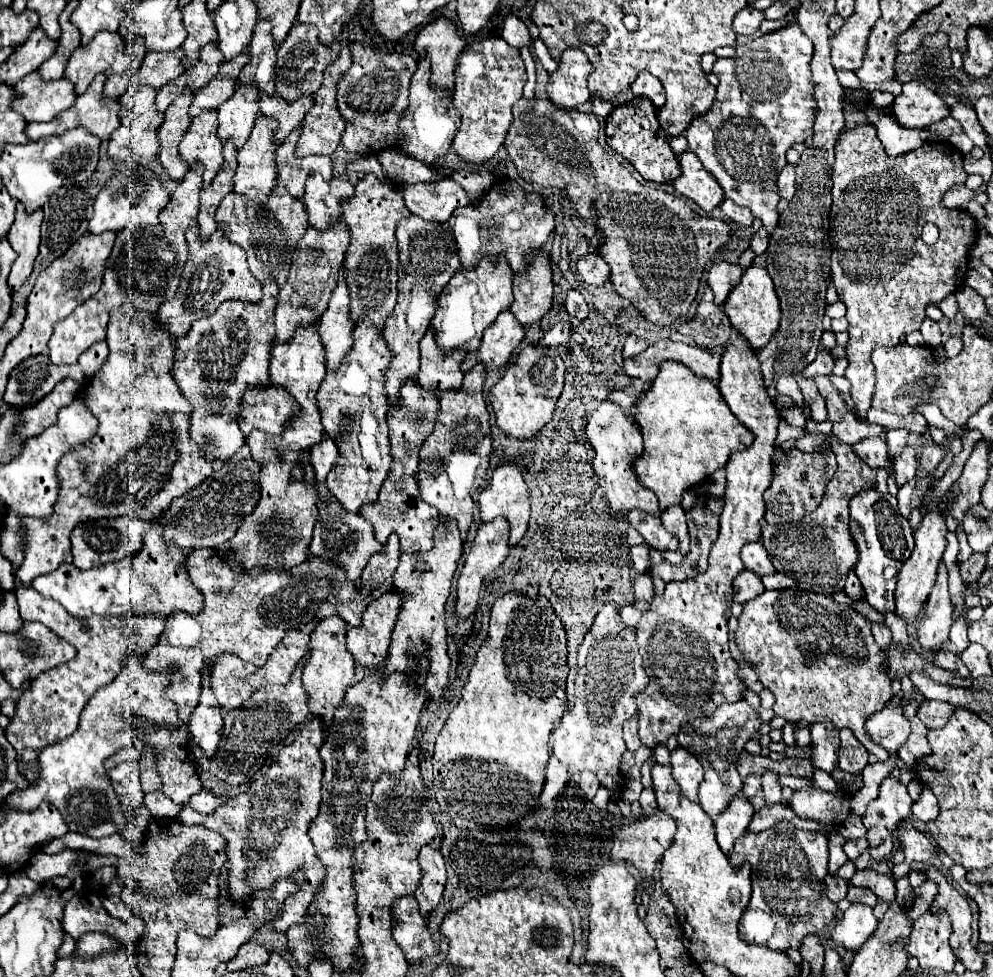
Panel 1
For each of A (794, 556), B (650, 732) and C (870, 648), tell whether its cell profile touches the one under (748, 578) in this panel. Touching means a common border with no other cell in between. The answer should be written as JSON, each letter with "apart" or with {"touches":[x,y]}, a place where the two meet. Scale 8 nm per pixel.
{"A":"apart","B":{"touches":[732,586]},"C":{"touches":[755,597]}}

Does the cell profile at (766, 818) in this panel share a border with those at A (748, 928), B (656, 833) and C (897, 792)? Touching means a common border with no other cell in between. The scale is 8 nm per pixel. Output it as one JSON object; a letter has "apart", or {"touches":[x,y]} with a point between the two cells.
{"A":{"touches":[787,824]},"B":"apart","C":"apart"}

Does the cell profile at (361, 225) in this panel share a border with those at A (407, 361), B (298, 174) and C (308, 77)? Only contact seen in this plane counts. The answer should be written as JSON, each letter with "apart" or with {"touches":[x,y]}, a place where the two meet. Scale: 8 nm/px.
{"A":{"touches":[397,272]},"B":"apart","C":"apart"}

